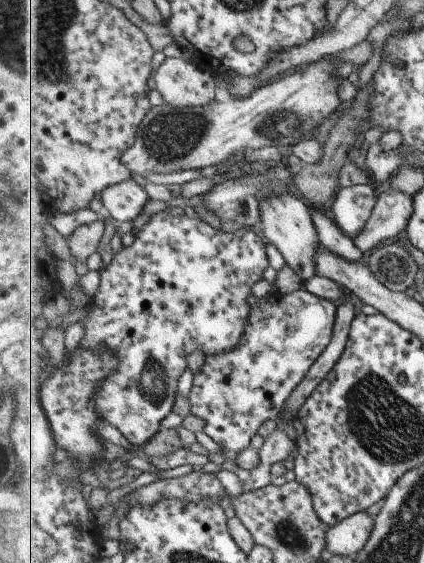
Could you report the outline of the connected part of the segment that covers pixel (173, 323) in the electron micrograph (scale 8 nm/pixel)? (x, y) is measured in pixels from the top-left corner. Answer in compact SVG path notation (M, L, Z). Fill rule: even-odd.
M189 212L154 213L152 220L135 236L135 241L113 255L109 266L100 273L100 290L91 300L87 308L89 315L83 322L85 333L79 346L94 350L104 344L102 348L120 356L120 370L104 380L94 394L102 420L116 427L132 445L144 448L160 432L160 422L173 412L178 380L188 366L188 356L196 350L201 350L205 356L222 354L240 344L250 318L248 298L252 296L254 284L264 278L268 266L264 240L248 227L228 233L212 228Z

